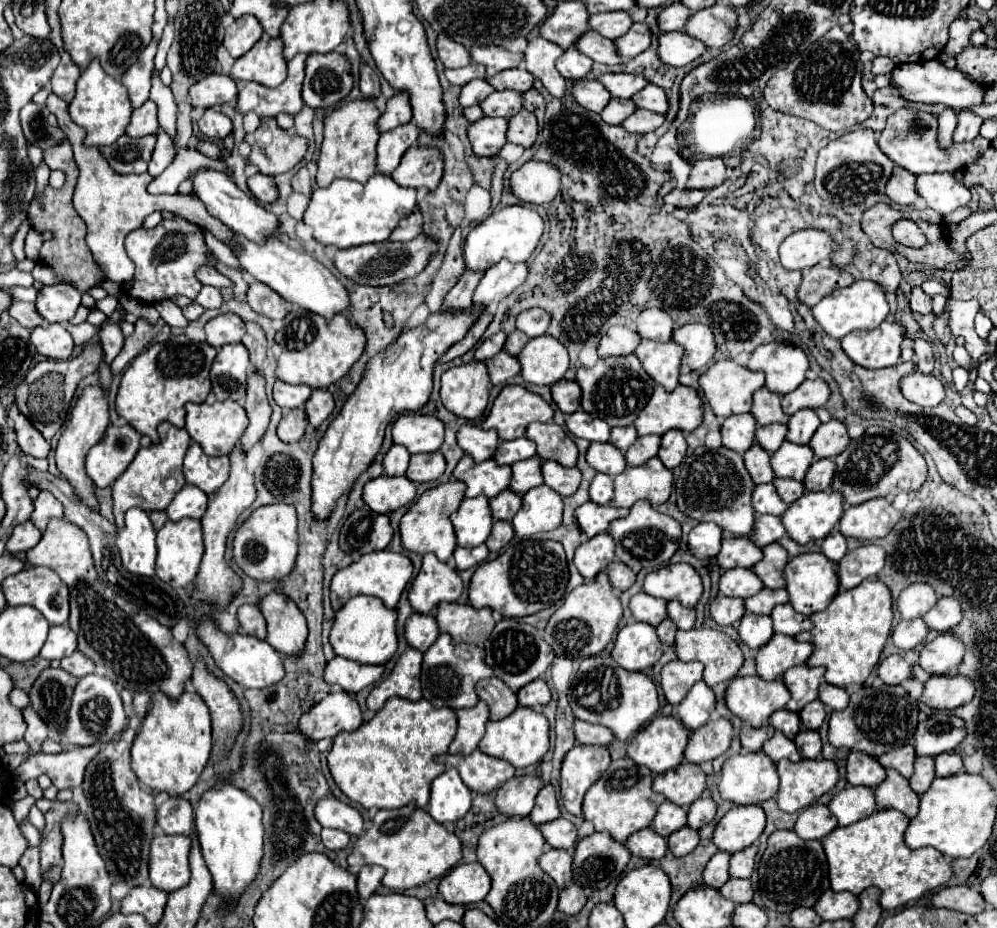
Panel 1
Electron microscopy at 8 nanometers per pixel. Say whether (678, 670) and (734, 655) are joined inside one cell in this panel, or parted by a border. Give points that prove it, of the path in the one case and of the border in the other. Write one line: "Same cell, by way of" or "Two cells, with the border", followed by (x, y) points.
Two cells, with the border (677, 658), (680, 661), (699, 661), (700, 663), (702, 663), (703, 680)

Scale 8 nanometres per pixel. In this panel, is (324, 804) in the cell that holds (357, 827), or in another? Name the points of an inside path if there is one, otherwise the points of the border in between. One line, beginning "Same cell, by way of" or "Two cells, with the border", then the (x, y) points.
Same cell, by way of (343, 810)

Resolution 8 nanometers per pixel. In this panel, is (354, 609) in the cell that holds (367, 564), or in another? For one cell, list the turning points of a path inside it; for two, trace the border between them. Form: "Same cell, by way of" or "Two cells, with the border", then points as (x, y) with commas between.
Two cells, with the border (335, 612), (338, 612), (351, 598), (358, 595), (369, 595), (378, 598), (379, 602), (382, 602), (383, 606), (387, 607), (387, 610), (396, 610)

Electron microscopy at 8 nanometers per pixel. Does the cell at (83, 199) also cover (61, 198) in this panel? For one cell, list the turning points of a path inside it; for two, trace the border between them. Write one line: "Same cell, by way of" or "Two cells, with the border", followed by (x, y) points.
Two cells, with the border (71, 144), (76, 163), (80, 169), (80, 176), (78, 177), (73, 194), (73, 204), (78, 215), (86, 222), (86, 241), (92, 253)

